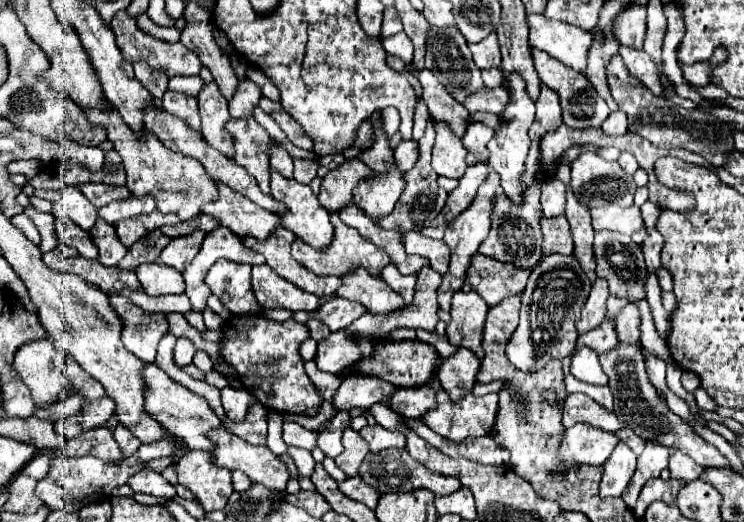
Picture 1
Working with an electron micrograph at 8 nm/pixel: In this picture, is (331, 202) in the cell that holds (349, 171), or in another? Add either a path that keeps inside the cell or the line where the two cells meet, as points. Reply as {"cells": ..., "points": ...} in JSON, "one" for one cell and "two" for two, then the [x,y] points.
{"cells":"one","points":[[346,189]]}

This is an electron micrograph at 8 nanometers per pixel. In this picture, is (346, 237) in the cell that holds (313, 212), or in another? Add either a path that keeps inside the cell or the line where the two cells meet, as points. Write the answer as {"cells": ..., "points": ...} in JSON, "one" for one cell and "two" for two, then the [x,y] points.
{"cells":"two","points":[[297,237],[303,239],[310,246],[316,247],[316,250],[325,250],[329,243],[332,243],[334,235],[329,213]]}

